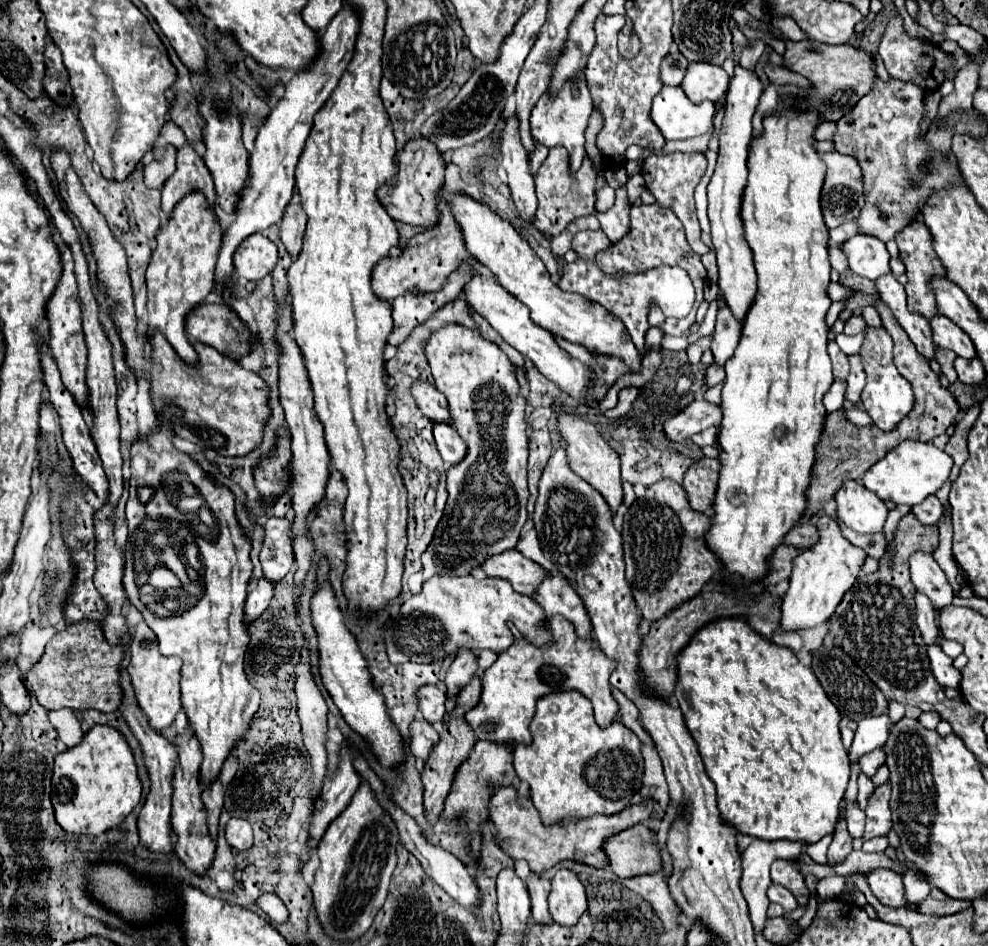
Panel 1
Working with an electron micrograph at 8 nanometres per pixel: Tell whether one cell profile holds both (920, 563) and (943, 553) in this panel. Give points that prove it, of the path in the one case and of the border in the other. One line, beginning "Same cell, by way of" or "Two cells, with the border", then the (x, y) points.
Two cells, with the border (933, 556), (938, 566), (945, 572), (951, 587), (954, 589), (954, 594), (956, 594)

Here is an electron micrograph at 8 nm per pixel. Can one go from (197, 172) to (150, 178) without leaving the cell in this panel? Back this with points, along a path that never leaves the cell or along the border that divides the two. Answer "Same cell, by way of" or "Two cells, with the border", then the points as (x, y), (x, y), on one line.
Two cells, with the border (162, 189), (165, 186), (165, 183), (169, 180), (169, 177), (171, 177), (171, 175), (173, 175), (173, 173), (176, 171), (176, 158), (178, 150)

